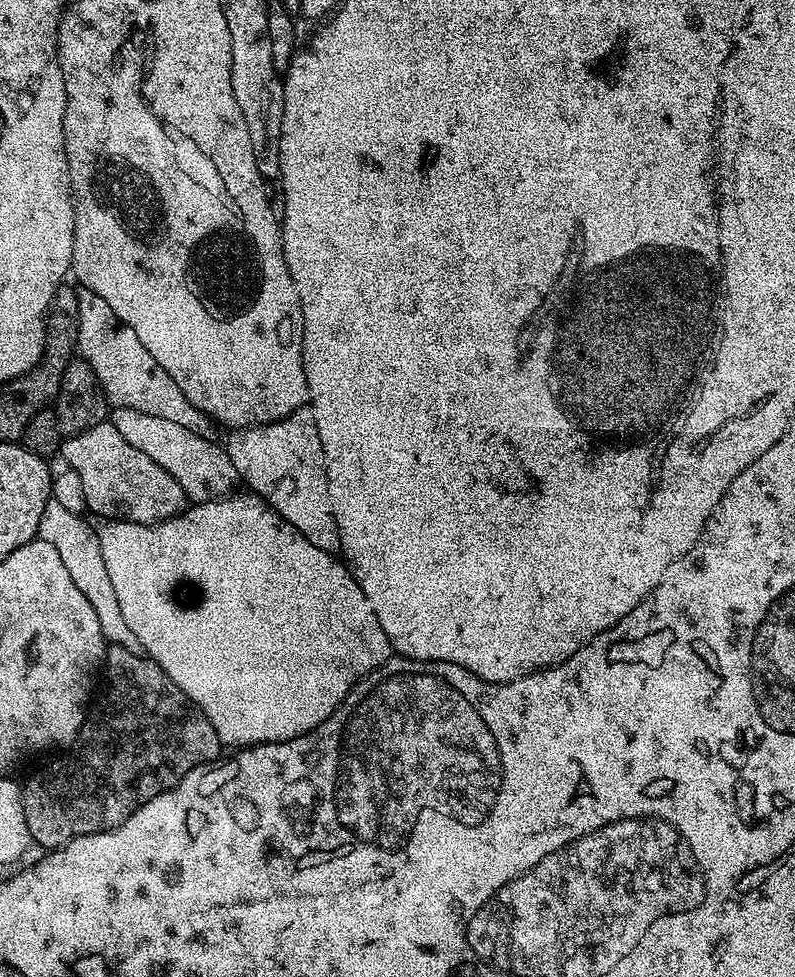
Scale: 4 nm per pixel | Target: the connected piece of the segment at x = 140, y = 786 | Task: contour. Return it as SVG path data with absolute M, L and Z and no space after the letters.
M108 644L102 676L108 679L104 701L97 708L95 705L81 723L80 734L75 737L71 749L73 752L65 760L49 768L38 769L28 781L23 781L20 797L22 810L26 814L28 835L33 845L41 844L44 850L63 848L79 836L108 832L111 828L122 826L126 818L150 802L150 798L169 792L186 774L221 759L222 745L212 723L186 694L182 694L182 690L178 690L178 686L174 686L159 665L146 655L130 654L130 650L122 650L122 646Z

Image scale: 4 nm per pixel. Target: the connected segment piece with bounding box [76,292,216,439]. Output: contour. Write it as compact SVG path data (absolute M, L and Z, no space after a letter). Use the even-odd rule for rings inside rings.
M86 292L79 295L79 332L76 335L77 353L94 370L109 405L165 418L190 430L199 437L213 439L213 421L193 406L178 384L163 371L154 356L138 341L137 334L125 324L120 324L114 310L104 298Z

